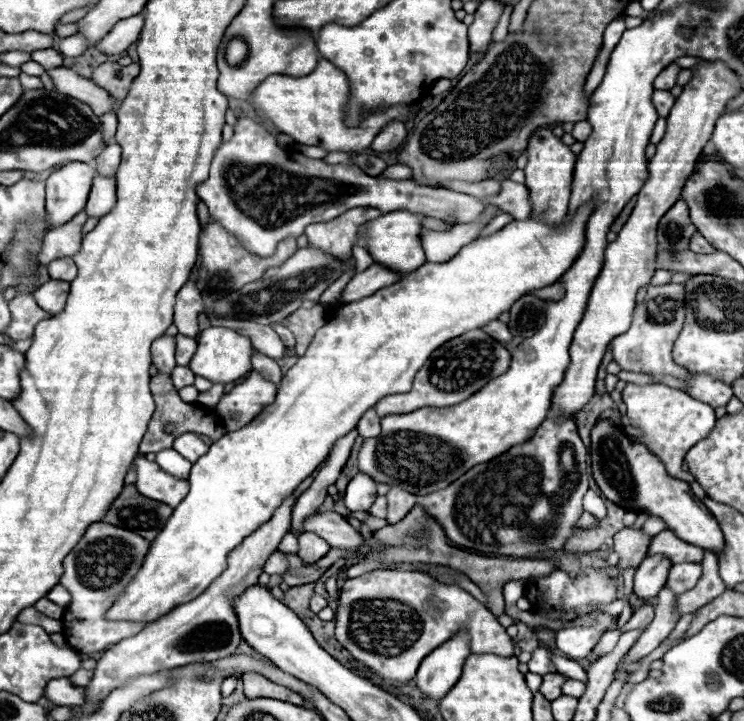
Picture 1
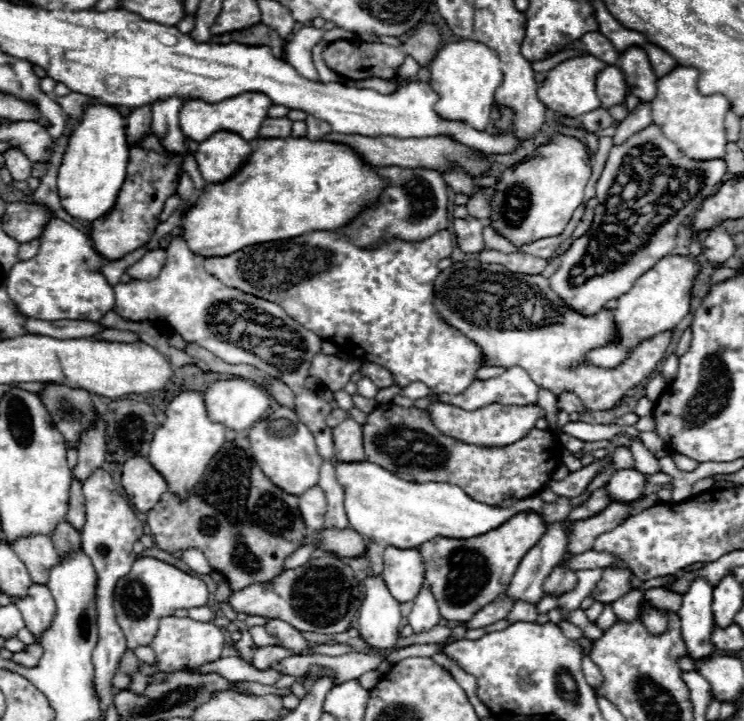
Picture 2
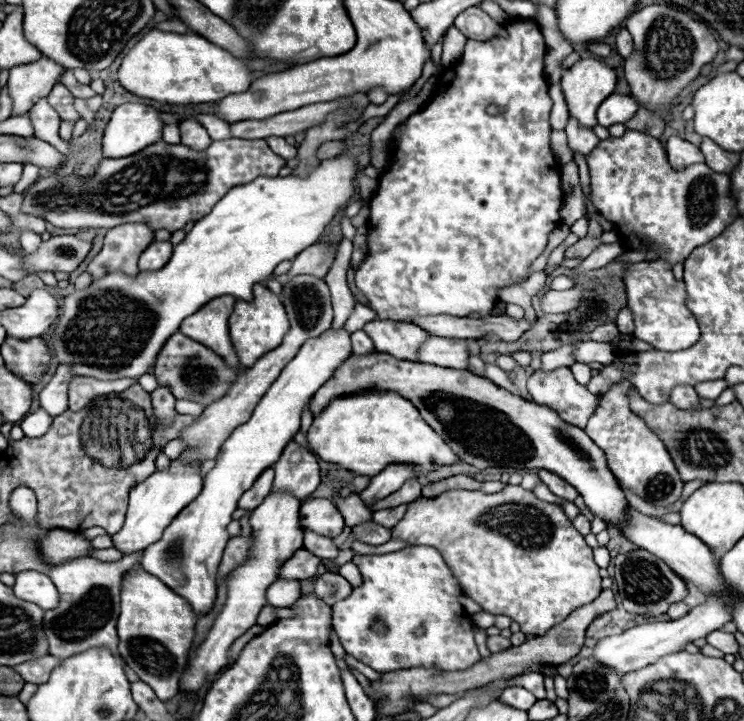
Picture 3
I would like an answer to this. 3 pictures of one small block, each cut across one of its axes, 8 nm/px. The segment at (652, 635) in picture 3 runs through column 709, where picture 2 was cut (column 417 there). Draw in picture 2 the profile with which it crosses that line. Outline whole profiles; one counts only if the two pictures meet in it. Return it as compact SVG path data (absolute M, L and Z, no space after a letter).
M424 584L416 602L414 602L414 608L408 616L408 624L412 626L412 630L416 634L420 632L428 632L430 628L434 628L438 622L440 622L440 610L438 610L438 604L430 592L430 588Z

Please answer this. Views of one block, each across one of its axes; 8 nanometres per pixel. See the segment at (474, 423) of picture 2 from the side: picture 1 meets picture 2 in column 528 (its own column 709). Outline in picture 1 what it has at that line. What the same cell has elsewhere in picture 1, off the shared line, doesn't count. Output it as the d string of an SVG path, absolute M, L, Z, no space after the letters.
M628 384L622 390L622 398L628 406L628 418L632 420L636 428L644 432L644 438L636 438L636 440L644 442L650 448L650 452L656 454L664 462L670 476L676 476L691 484L694 477L682 469L682 462L684 462L686 452L698 440L708 436L708 432L714 428L716 424L714 408L700 400L694 400L684 390L674 390L664 384L652 384L652 386Z

